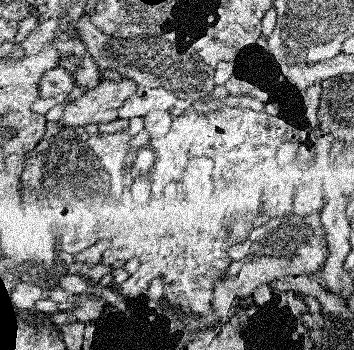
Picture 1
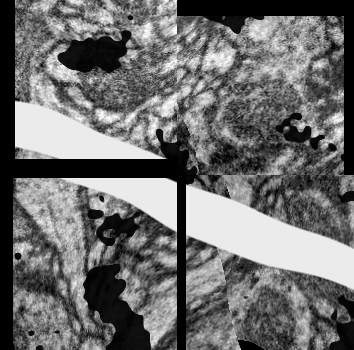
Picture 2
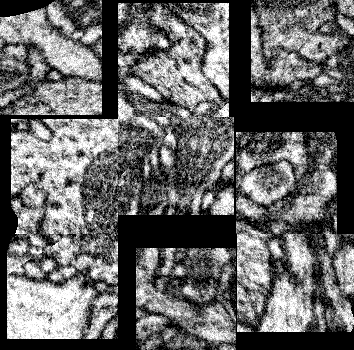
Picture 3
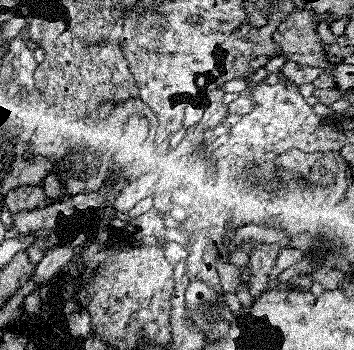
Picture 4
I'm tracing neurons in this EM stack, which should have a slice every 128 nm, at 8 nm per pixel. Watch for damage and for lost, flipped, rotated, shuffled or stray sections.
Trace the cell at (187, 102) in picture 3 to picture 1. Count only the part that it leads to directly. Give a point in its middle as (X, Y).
(100, 107)

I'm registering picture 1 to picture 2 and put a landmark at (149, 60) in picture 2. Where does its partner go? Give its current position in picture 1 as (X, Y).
(105, 147)

